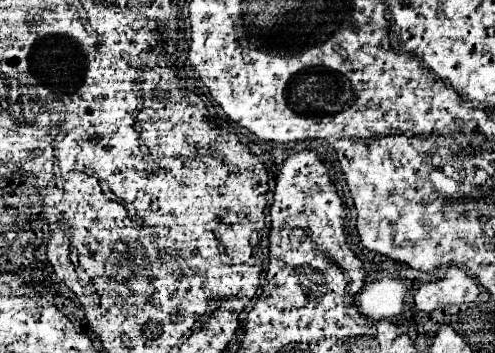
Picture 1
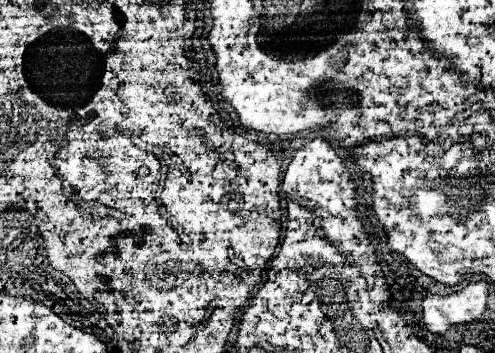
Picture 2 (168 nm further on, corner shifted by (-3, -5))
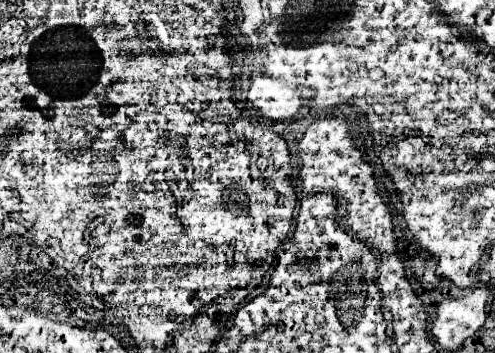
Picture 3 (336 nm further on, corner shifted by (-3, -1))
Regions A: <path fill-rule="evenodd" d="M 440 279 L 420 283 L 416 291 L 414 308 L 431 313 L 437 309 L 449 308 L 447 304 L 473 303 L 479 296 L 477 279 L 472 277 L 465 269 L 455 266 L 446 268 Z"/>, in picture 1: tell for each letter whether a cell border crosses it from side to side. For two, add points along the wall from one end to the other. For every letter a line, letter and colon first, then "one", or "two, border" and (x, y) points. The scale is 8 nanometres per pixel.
A: one

